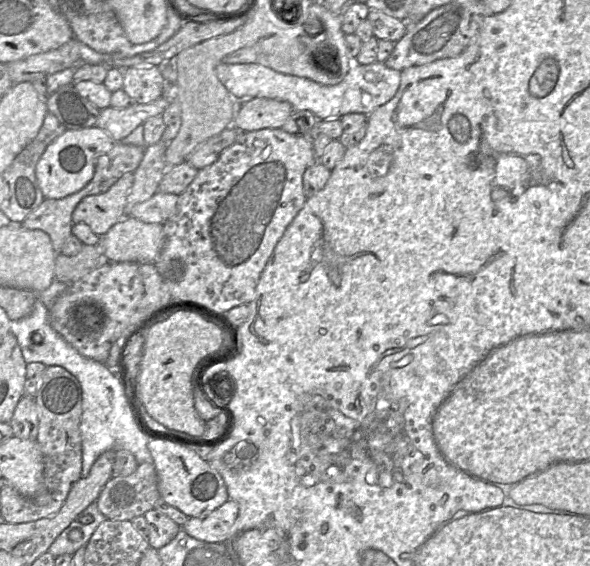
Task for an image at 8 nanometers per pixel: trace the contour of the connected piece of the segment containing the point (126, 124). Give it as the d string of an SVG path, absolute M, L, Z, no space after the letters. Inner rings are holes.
M167 84L167 95L149 104L133 104L125 109L107 107L100 111L95 127L104 130L114 142L129 136L149 118L160 116L173 99L173 87Z

